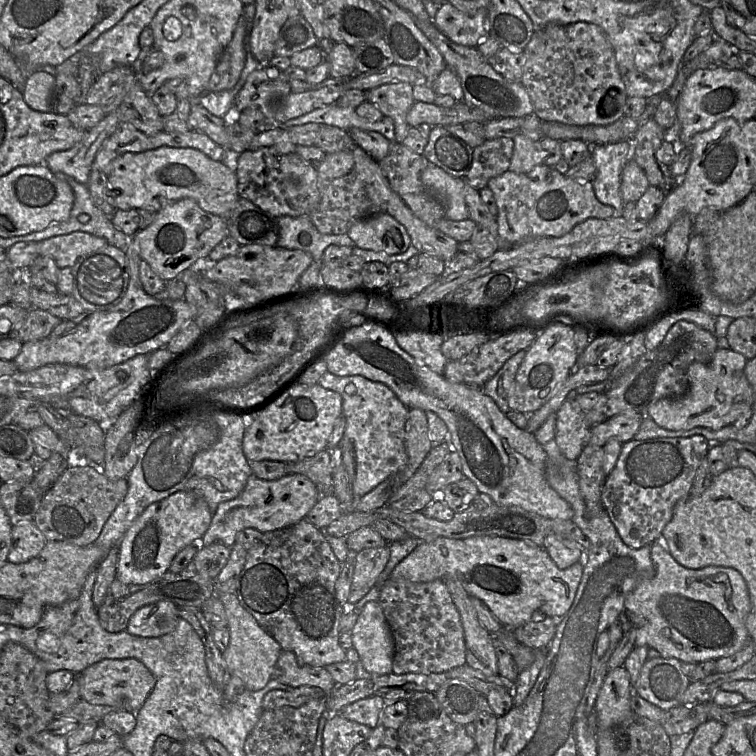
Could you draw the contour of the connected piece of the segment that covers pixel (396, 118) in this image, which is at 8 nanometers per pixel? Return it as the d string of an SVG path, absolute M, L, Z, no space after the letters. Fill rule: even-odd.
M406 82L384 84L366 92L366 100L374 104L395 126L395 141L403 144L410 126L407 114L414 103L413 85Z

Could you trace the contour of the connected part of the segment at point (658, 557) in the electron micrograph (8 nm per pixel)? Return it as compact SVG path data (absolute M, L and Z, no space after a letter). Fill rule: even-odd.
M660 539L651 544L651 559L655 575L643 580L626 596L623 610L619 615L623 633L634 633L635 646L653 648L663 658L700 663L731 656L747 644L750 638L745 621L751 611L751 601L747 584L737 570L723 566L686 568L671 556Z

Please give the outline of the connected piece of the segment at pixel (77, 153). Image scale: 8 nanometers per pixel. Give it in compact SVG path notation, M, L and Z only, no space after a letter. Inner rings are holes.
M115 111L106 114L95 127L86 131L84 137L72 148L52 153L46 158L44 165L53 173L62 172L87 185L97 152L119 123Z

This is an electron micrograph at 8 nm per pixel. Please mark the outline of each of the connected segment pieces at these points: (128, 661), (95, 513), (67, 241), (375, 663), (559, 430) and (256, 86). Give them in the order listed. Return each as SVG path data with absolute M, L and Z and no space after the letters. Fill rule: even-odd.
M134 658L103 659L88 666L79 675L80 698L94 705L109 705L132 713L142 708L155 686L153 674Z
M68 467L44 494L33 521L47 541L63 541L77 546L95 543L104 524L128 492L127 478L110 480L100 468Z
M76 231L37 242L40 256L52 258L60 269L73 267L77 260L108 245L106 239Z
M369 601L351 630L353 646L364 669L373 676L392 673L394 641L379 602Z
M567 399L555 414L554 439L562 454L570 460L576 460L589 441L590 428L585 413L575 399Z
M260 65L251 72L243 87L237 93L234 107L238 112L247 108L260 110L265 117L283 123L289 119L304 115L314 109L336 103L347 91L348 78L328 77L317 84L306 80L289 80L284 71L269 65Z

